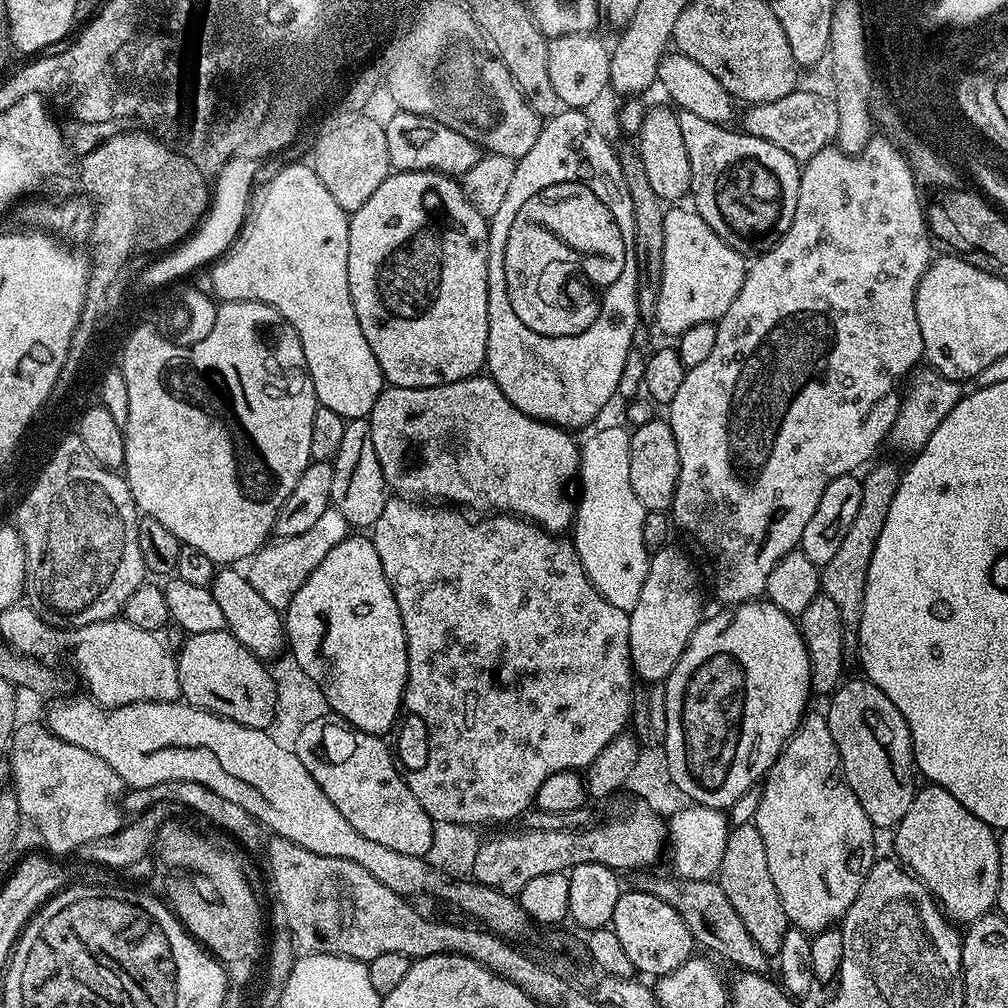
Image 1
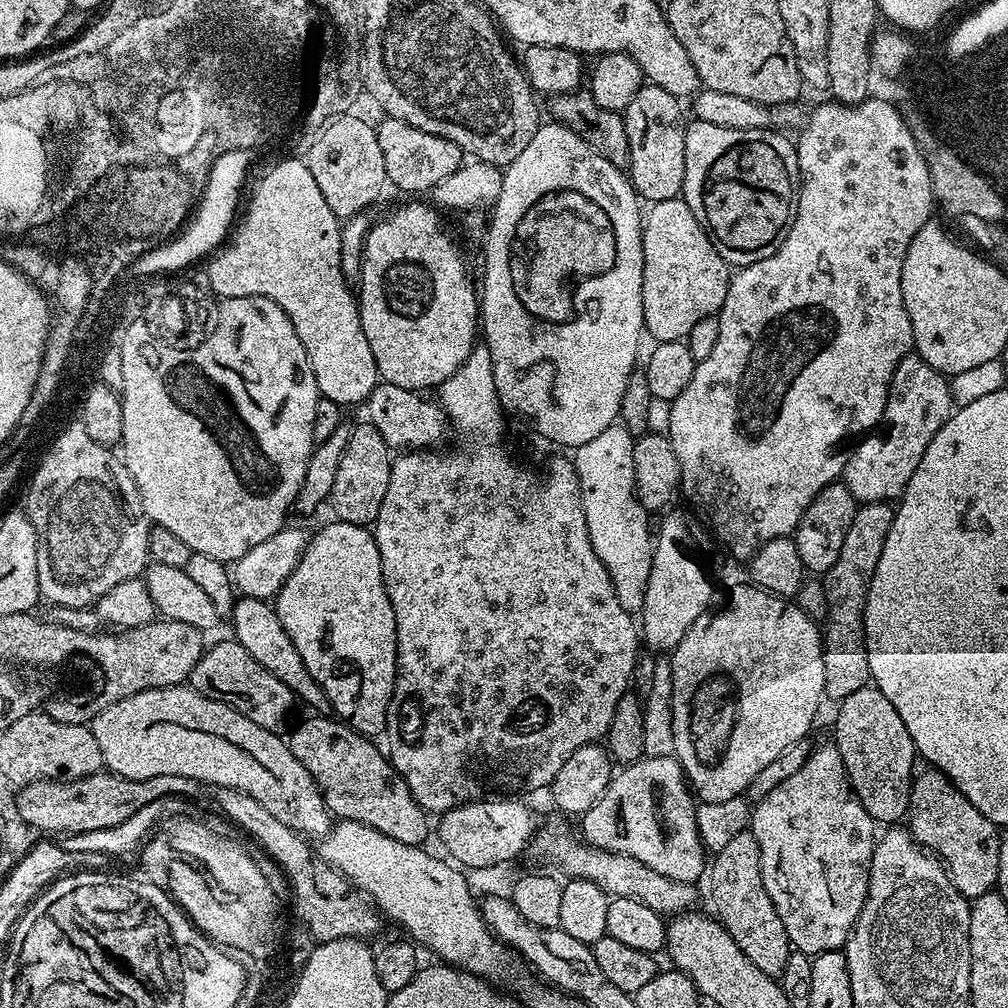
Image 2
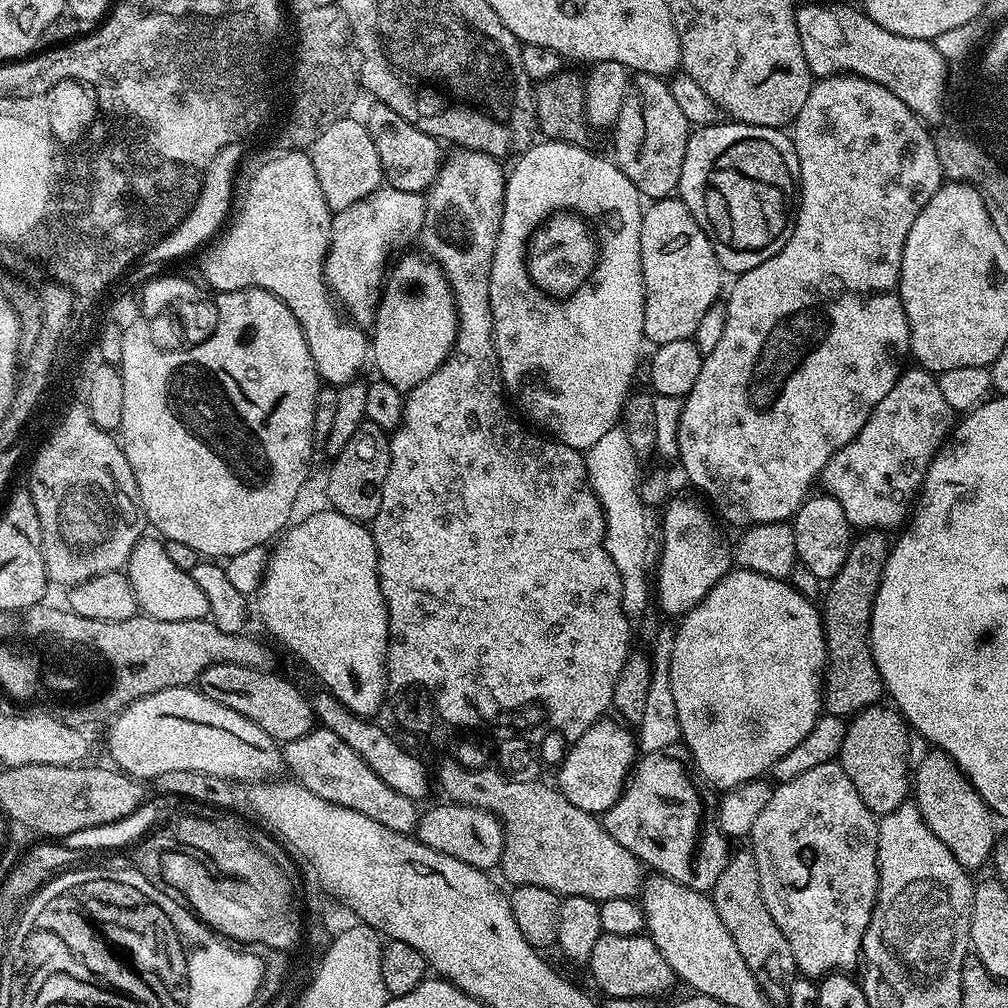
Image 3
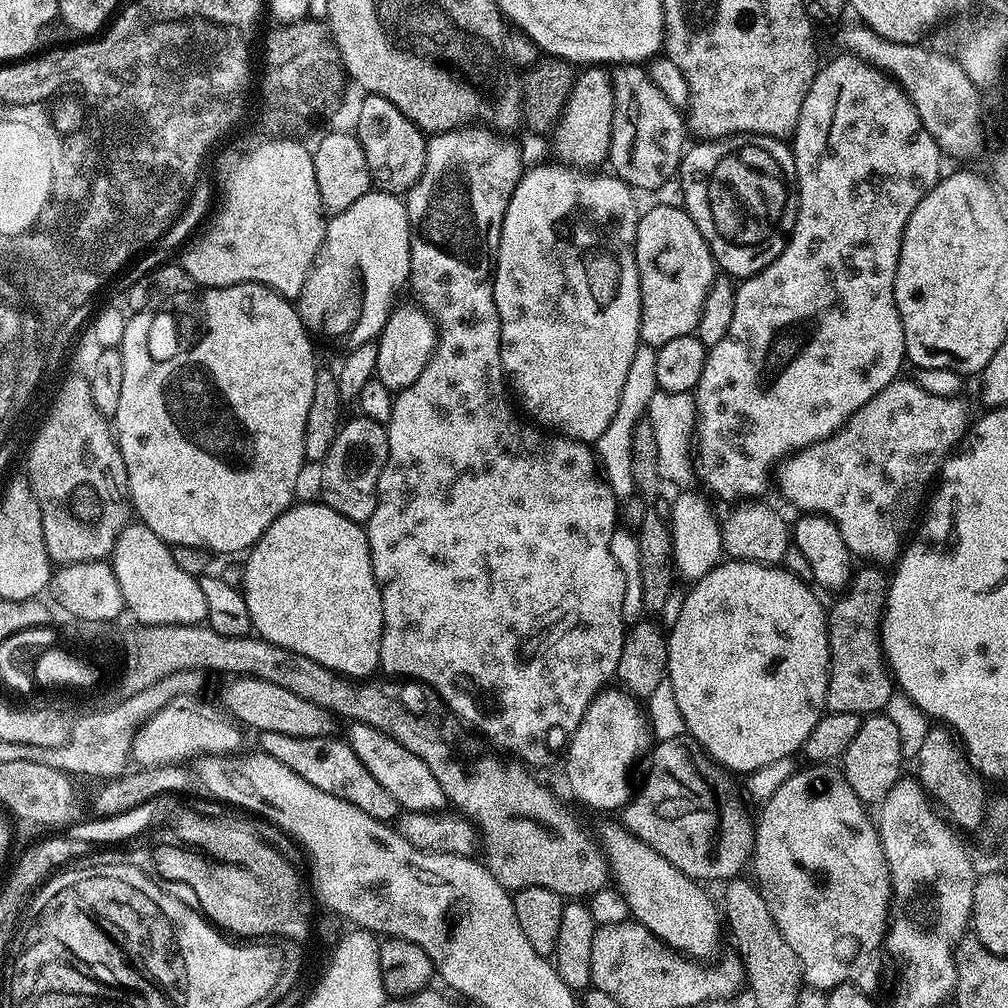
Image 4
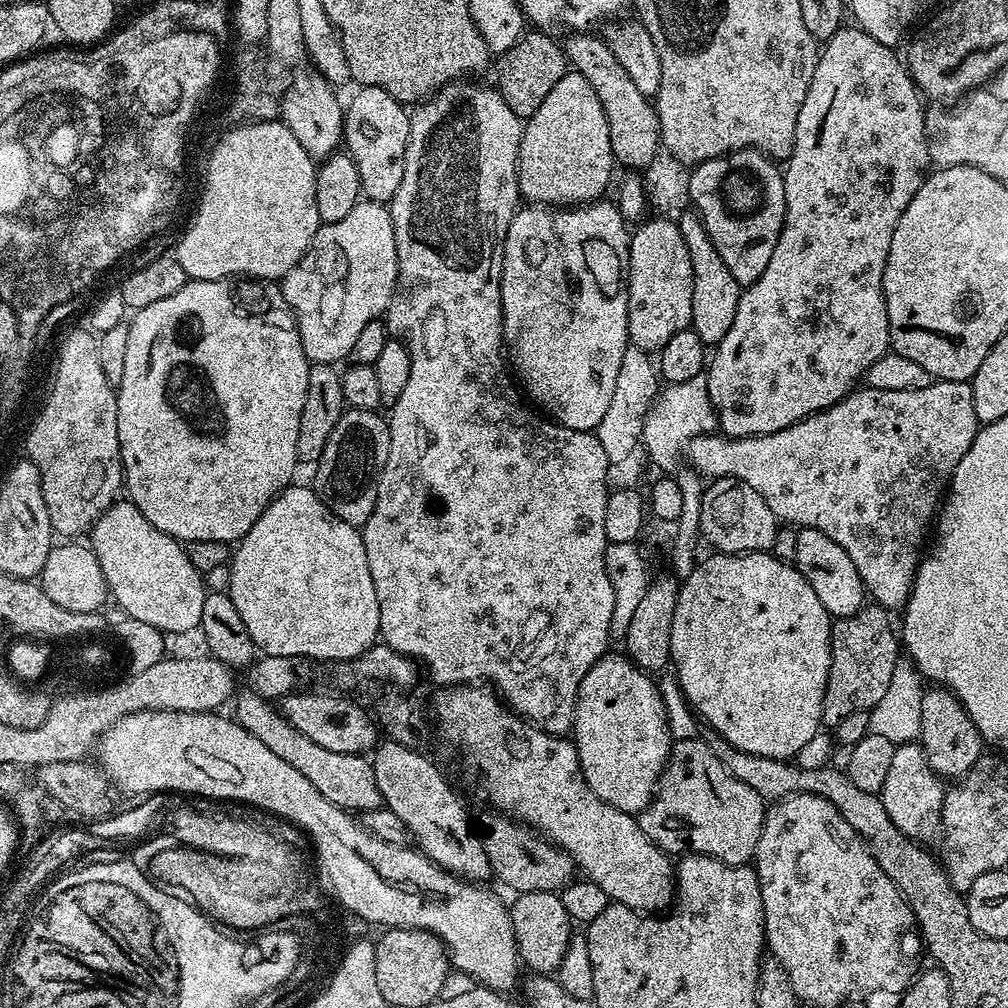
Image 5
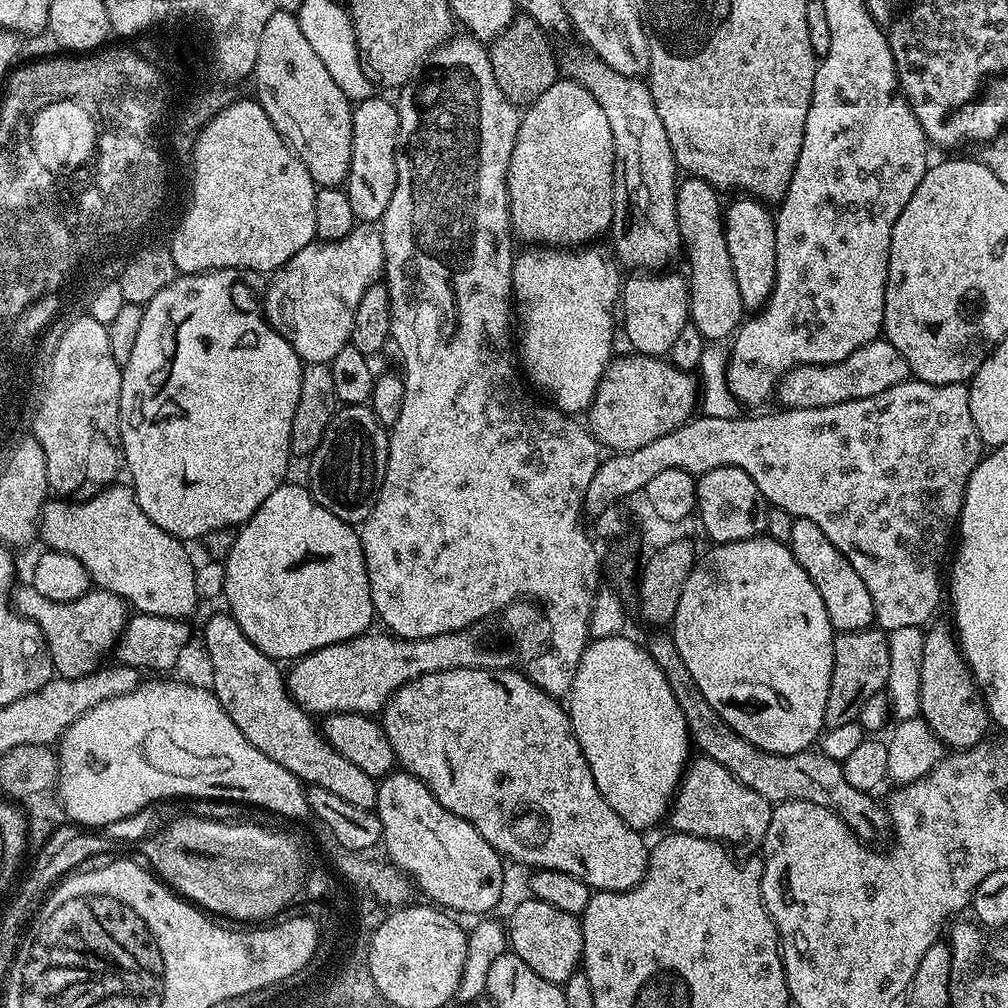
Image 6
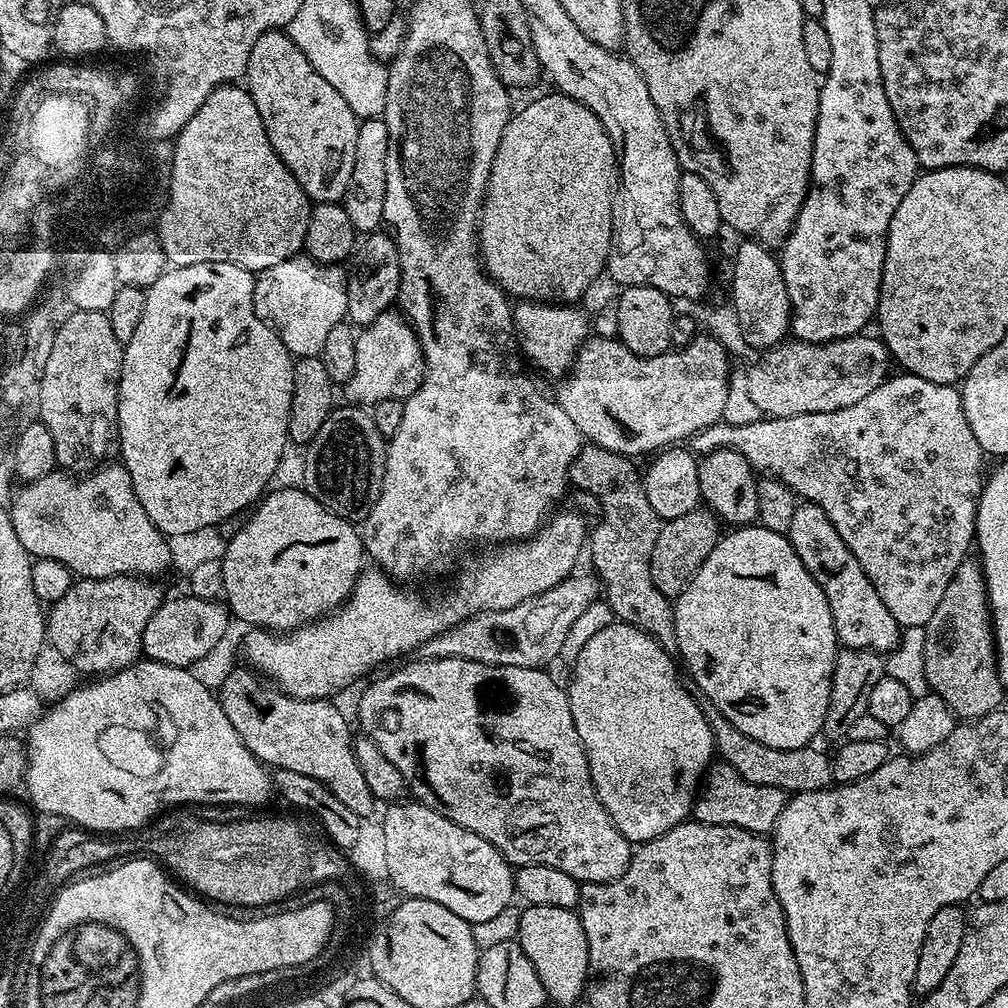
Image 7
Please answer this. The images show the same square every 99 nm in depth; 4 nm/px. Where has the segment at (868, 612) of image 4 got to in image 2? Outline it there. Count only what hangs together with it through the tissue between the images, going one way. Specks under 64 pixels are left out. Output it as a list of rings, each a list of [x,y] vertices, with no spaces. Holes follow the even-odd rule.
[[[891,503],[860,504],[854,514],[854,522],[850,522],[850,530],[846,530],[838,562],[834,562],[834,566],[823,573],[828,611],[822,621],[824,694],[829,701],[845,700],[856,690],[869,687],[872,675],[868,647],[864,645],[864,615],[870,582],[874,578],[874,570],[878,570],[878,558],[882,558],[882,546],[886,546],[886,534],[890,534],[893,515]]]

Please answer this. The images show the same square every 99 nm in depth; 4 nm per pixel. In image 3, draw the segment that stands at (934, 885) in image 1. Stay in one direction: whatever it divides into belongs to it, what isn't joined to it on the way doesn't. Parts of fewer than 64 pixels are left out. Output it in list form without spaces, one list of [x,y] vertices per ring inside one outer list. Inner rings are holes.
[[[929,750],[926,758],[922,758],[922,766],[915,768],[914,803],[926,826],[934,830],[938,842],[942,842],[946,850],[954,854],[963,868],[975,870],[993,859],[998,839],[994,813],[964,777],[963,770],[944,752]]]

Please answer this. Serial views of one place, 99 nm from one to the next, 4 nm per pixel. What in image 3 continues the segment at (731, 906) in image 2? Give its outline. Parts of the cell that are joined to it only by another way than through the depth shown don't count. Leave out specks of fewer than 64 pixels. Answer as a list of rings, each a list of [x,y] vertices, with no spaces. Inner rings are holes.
[[[750,850],[733,851],[729,855],[726,868],[718,874],[718,882],[710,895],[712,904],[718,910],[718,918],[722,918],[722,926],[730,930],[730,938],[734,938],[738,954],[742,954],[742,962],[755,972],[765,997],[773,1005],[783,1005],[788,999],[788,985],[797,979],[798,969],[790,942],[786,942],[786,934],[778,930],[778,922],[774,922],[774,918],[770,918],[770,910],[766,910],[758,878],[758,862]]]

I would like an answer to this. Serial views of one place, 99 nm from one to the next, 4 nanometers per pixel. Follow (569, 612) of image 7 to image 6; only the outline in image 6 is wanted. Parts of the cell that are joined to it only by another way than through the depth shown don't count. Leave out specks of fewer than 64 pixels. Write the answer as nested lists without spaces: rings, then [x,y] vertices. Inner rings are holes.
[[[513,602],[504,609],[503,612],[488,616],[485,620],[480,620],[476,624],[472,624],[469,628],[463,628],[460,632],[447,632],[440,634],[434,638],[418,638],[417,640],[403,640],[401,636],[393,636],[391,634],[383,634],[384,636],[372,636],[373,634],[365,634],[355,636],[352,640],[347,640],[345,644],[331,644],[325,648],[314,650],[310,654],[300,657],[291,665],[292,669],[287,669],[286,683],[288,685],[288,695],[291,696],[299,708],[303,708],[309,714],[327,714],[329,712],[359,712],[361,714],[376,714],[383,709],[390,697],[396,693],[402,686],[406,686],[410,682],[414,682],[418,678],[422,678],[426,674],[438,674],[442,670],[458,670],[459,668],[506,668],[515,669],[517,666],[527,666],[544,653],[548,647],[548,619],[544,617],[543,611],[535,603],[532,602]]]

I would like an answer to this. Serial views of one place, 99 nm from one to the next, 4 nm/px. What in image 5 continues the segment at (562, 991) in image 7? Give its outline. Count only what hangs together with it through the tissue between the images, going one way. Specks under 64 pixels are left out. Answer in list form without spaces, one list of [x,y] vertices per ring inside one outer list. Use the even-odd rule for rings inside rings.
[[[521,892],[515,897],[516,901],[511,901],[510,911],[512,913],[512,929],[514,930],[514,938],[516,939],[516,948],[520,951],[520,959],[525,969],[531,970],[536,974],[552,974],[562,962],[562,954],[566,954],[566,946],[570,942],[570,938],[574,935],[574,921],[572,917],[566,914],[566,906],[562,906],[559,895],[555,892]]]

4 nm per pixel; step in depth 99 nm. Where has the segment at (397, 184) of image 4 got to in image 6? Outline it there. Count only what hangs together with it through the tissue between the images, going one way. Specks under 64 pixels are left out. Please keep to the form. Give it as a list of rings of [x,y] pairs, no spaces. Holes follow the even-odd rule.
[[[374,94],[369,100],[361,100],[352,109],[352,145],[350,146],[350,170],[346,191],[350,207],[357,221],[379,222],[390,206],[390,197],[396,185],[396,135],[398,134],[398,110],[391,99],[383,100]]]

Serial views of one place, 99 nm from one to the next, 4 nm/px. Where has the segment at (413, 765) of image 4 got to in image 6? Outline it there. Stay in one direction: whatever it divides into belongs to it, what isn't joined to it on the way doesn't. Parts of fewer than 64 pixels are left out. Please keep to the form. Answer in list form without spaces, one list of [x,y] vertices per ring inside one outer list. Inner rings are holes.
[[[393,770],[377,783],[374,811],[382,822],[382,848],[388,851],[387,859],[392,867],[399,868],[419,891],[421,888],[433,905],[453,913],[469,912],[472,918],[491,913],[488,911],[499,902],[504,892],[505,861],[500,853],[492,849],[490,842],[486,842],[486,838],[482,838],[482,834],[470,826],[470,822],[458,818],[458,814],[450,814],[450,810],[446,810],[446,806],[442,806],[438,798],[430,794],[430,790],[419,778],[403,770]]]

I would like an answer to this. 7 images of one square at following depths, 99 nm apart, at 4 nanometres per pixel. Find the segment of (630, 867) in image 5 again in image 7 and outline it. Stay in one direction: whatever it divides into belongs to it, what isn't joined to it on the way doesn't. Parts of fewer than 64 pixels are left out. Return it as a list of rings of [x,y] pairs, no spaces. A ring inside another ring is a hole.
[[[412,658],[405,668],[396,668],[389,676],[376,680],[360,696],[356,704],[356,716],[360,719],[360,732],[369,736],[398,766],[398,774],[408,784],[408,791],[419,803],[428,808],[435,808],[446,818],[450,818],[458,826],[478,834],[478,838],[486,838],[490,846],[494,846],[503,854],[504,859],[513,866],[525,864],[545,864],[562,874],[570,874],[570,878],[579,880],[581,884],[605,884],[618,878],[632,861],[633,845],[614,826],[610,814],[602,806],[596,793],[596,787],[590,774],[588,759],[584,753],[582,742],[578,738],[578,730],[574,726],[574,714],[570,714],[570,702],[563,683],[559,684],[544,668],[527,668],[526,666],[494,666],[486,662],[474,662],[466,658]]]

